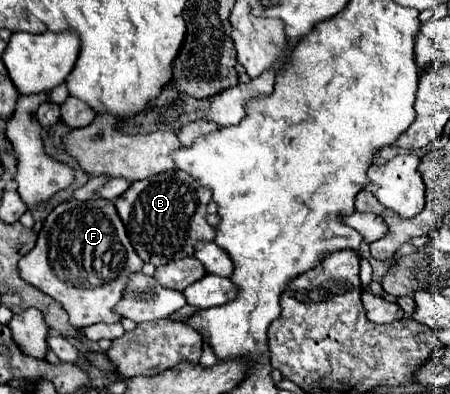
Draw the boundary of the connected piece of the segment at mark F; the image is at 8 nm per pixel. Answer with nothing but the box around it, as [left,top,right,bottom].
[18,198,142,330]

